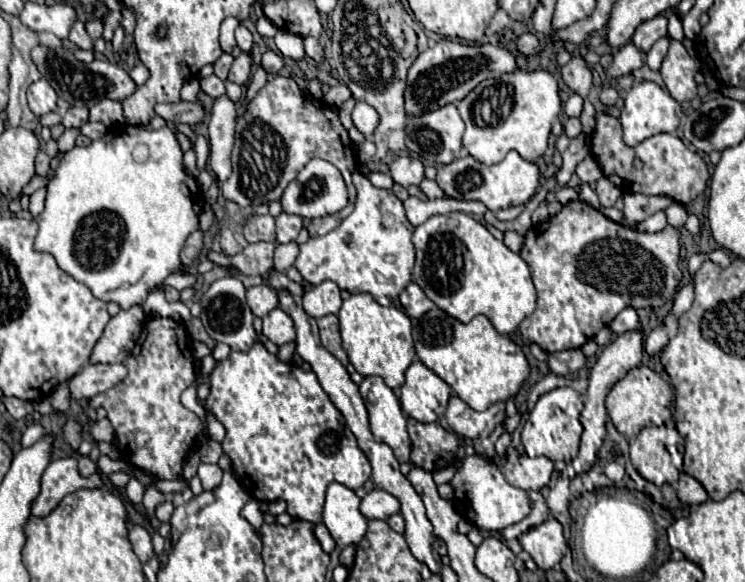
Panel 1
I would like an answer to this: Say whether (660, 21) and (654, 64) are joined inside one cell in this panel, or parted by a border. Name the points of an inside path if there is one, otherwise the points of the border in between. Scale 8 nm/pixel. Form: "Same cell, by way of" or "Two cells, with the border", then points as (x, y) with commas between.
Two cells, with the border (645, 56), (649, 53), (649, 50), (655, 45), (655, 42), (658, 42), (661, 38), (668, 37)

